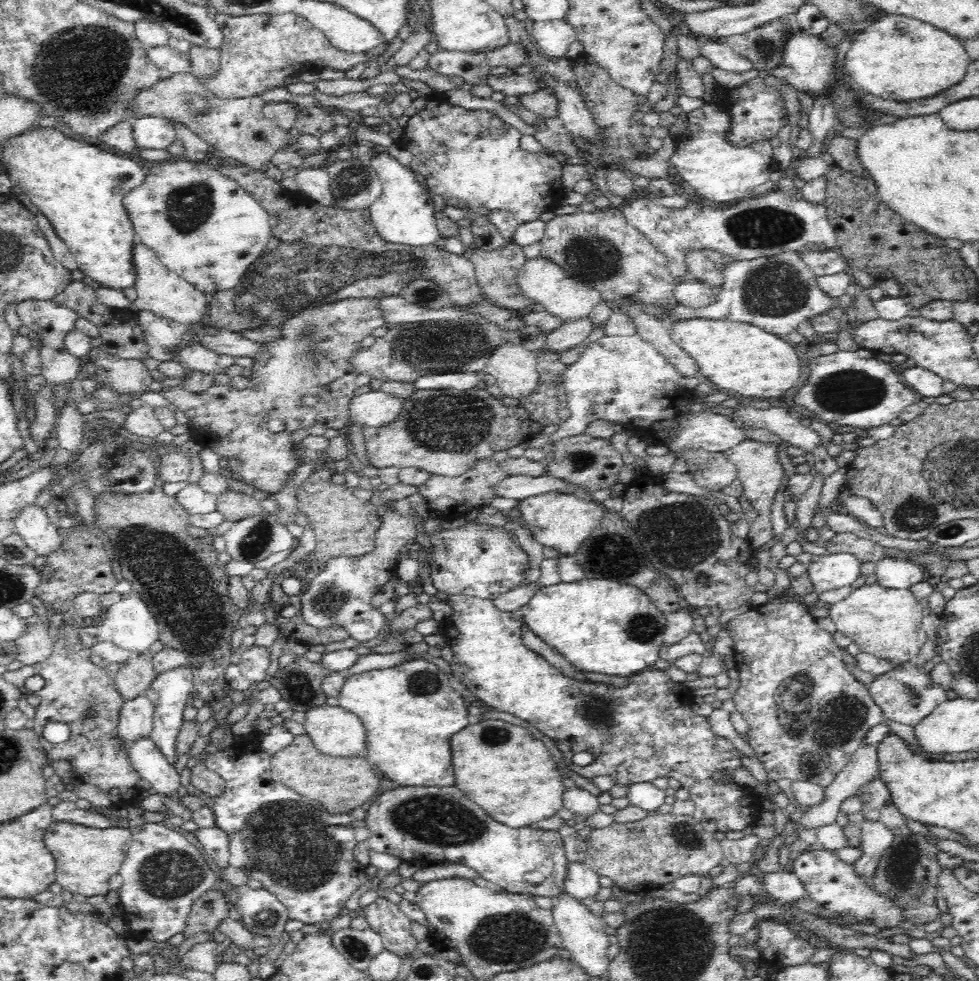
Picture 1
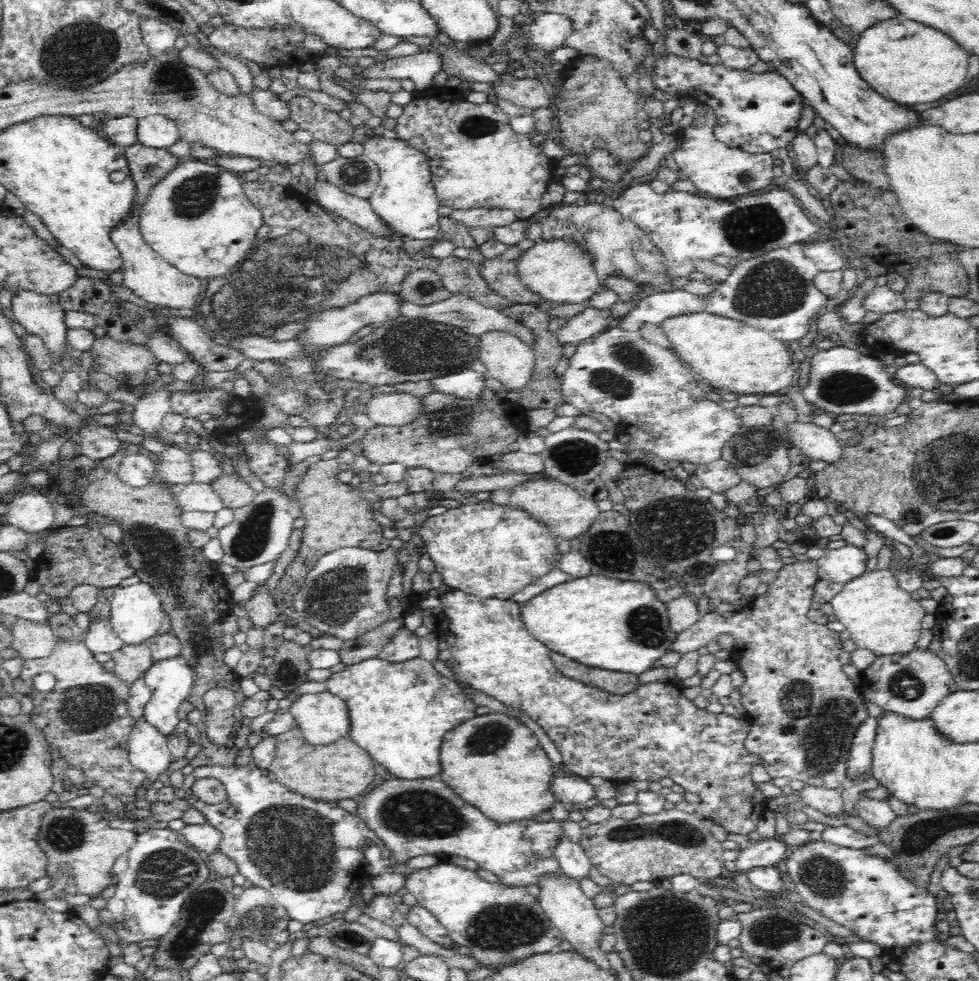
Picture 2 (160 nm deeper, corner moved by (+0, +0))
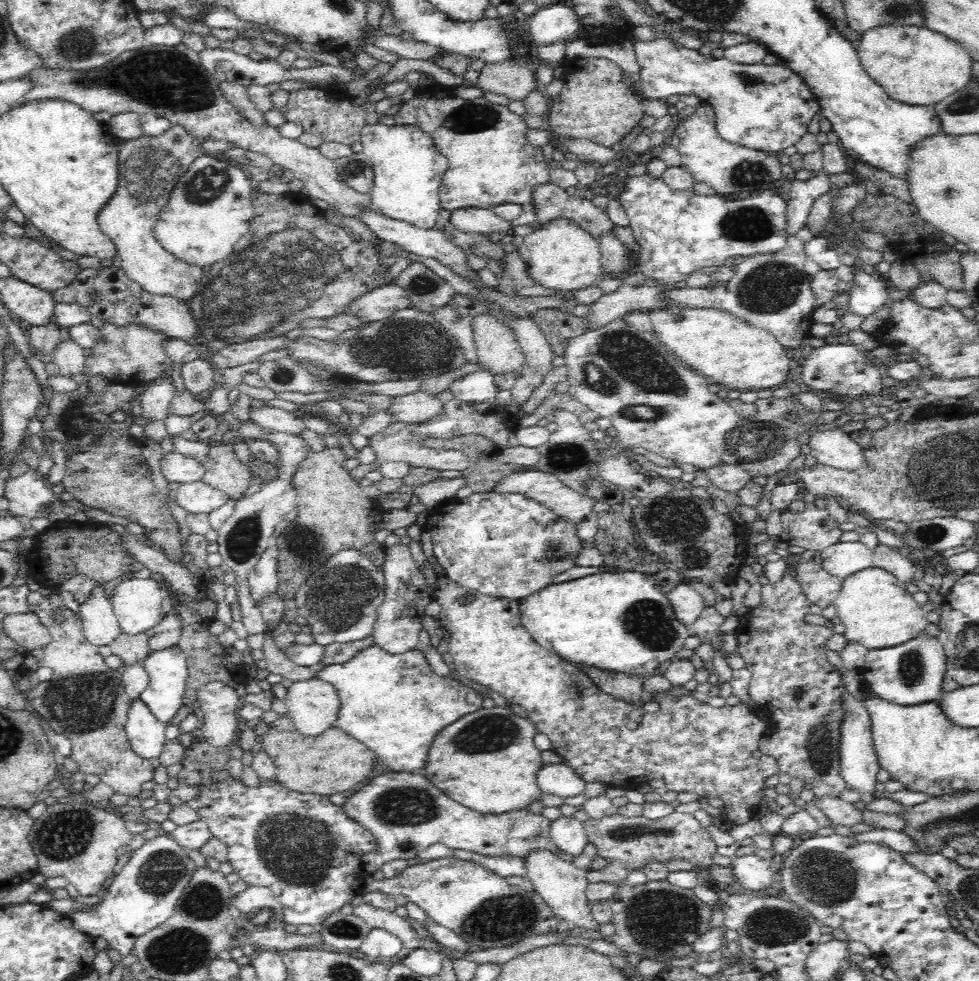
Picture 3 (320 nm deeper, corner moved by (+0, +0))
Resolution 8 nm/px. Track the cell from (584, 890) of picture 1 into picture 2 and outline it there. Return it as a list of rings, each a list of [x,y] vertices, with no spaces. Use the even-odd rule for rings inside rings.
[[[565,835],[554,850],[555,858],[559,862],[560,872],[576,882],[590,878],[592,863],[580,844],[570,842]]]

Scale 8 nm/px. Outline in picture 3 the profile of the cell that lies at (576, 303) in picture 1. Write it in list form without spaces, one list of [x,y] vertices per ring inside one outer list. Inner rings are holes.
[[[559,219],[536,231],[524,231],[524,240],[516,249],[536,285],[556,294],[572,295],[596,285],[603,272],[598,241],[580,227]]]

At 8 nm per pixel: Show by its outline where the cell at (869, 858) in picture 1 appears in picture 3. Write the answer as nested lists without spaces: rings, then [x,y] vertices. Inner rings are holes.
[[[850,692],[845,695],[844,708],[847,710],[847,718],[840,728],[841,776],[846,782],[847,789],[856,790],[860,794],[860,802],[864,806],[870,806],[876,800],[876,775],[880,770],[873,745],[871,717],[861,698],[856,698]]]

